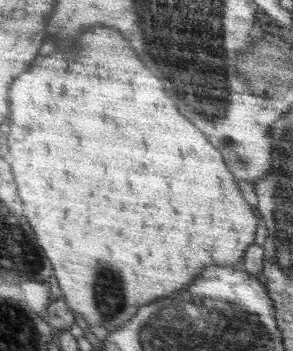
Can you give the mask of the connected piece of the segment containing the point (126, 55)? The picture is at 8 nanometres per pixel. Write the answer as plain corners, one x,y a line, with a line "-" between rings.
96,26
76,42
76,48
82,50
74,58
74,62
68,56
52,54
42,60
36,60
28,72
20,74
14,80
10,88
10,104
12,104
10,132
8,132
10,156
12,156
10,166
18,186
18,196
24,204
24,216
32,226
46,258
54,266
54,276
58,278
62,298
69,308
83,316
88,324
106,328
110,333
124,326
138,312
140,306
182,292
178,288
186,288
192,280
196,280
196,276
200,276
204,268
212,264
236,266
238,262
242,262
244,252
254,242
258,218
252,214
250,204
246,204
246,200
242,198
240,188
232,178
232,174
228,172
220,152
216,152
216,148
206,140
206,136
176,110
174,102
166,96
162,82
140,62
136,52
116,30

